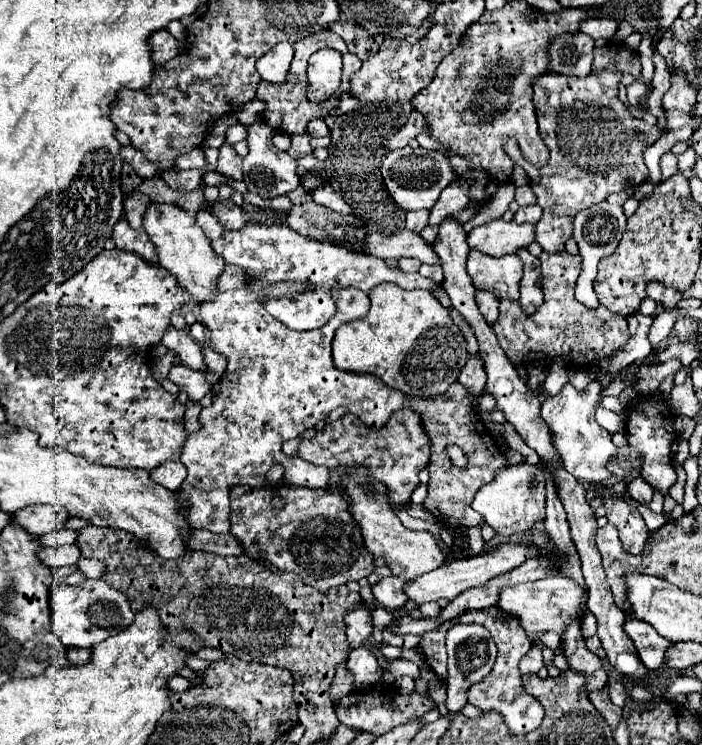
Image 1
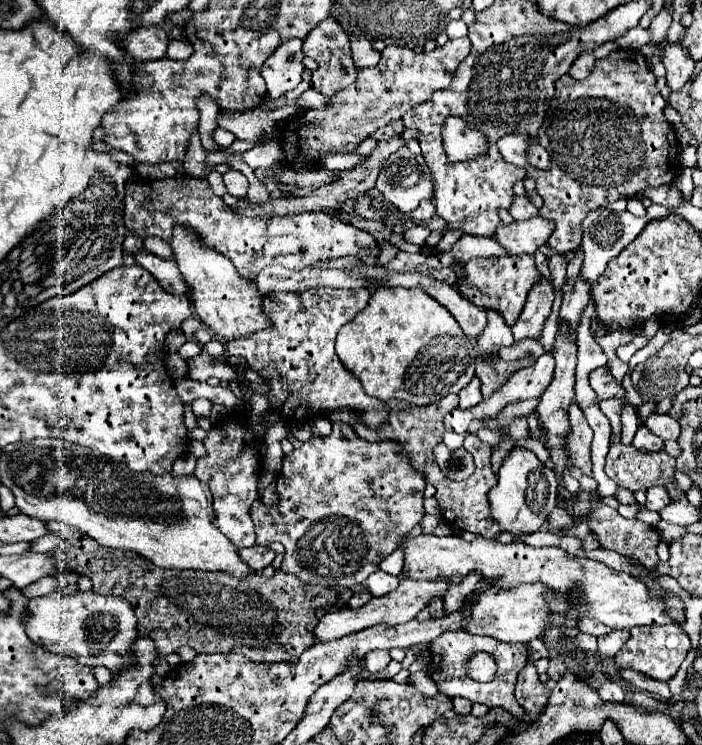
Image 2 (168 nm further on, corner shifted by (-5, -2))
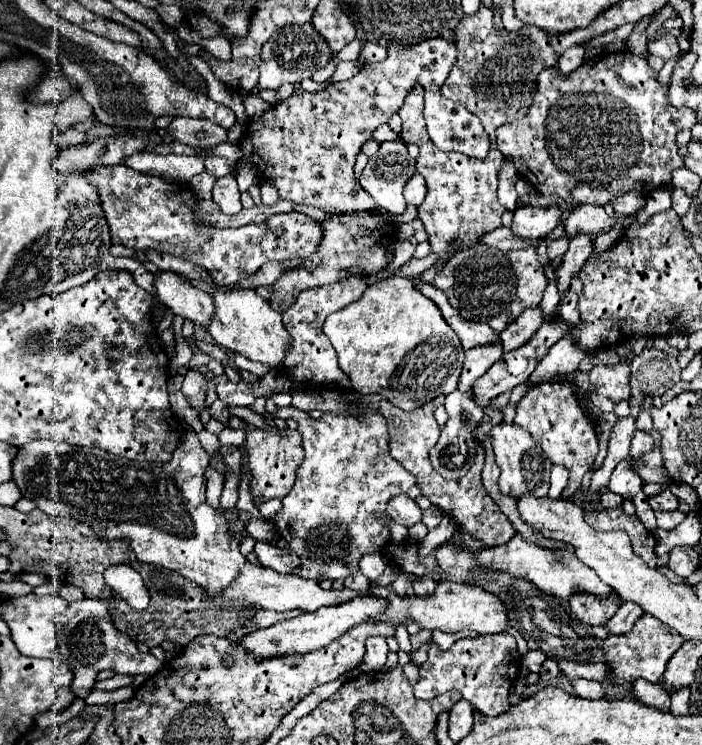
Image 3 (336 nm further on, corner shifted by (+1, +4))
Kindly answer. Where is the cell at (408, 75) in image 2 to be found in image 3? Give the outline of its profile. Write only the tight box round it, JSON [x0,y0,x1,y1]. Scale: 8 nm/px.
[240,39,456,215]

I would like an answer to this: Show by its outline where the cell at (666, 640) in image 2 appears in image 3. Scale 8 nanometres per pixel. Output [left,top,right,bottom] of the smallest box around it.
[604,613,684,683]

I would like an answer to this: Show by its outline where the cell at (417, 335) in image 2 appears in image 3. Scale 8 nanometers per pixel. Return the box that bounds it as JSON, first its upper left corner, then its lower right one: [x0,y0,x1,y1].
[324,277,464,411]

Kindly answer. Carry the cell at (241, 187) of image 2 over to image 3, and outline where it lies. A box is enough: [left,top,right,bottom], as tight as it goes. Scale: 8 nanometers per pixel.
[212,175,242,215]

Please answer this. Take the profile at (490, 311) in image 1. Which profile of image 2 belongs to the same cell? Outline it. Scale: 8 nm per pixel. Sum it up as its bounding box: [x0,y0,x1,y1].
[478,309,514,355]

